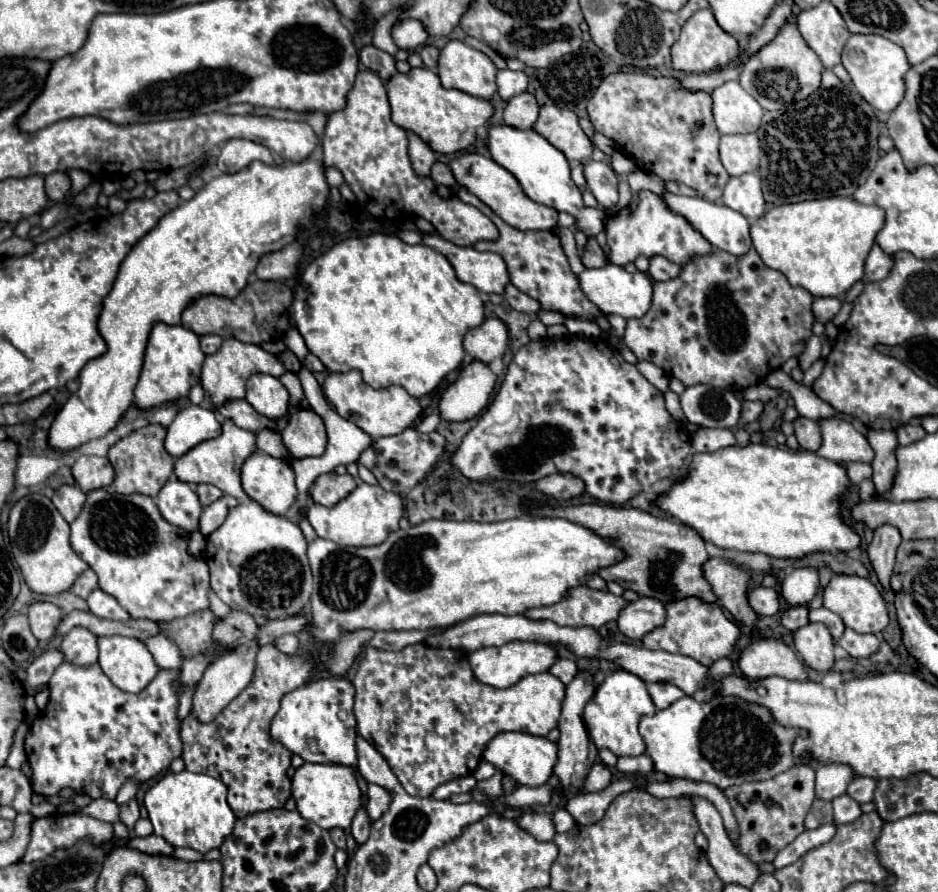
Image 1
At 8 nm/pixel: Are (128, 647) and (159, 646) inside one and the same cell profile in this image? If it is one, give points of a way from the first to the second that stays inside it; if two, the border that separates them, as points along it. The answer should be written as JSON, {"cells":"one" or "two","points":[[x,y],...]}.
{"cells":"two","points":[[144,641],[146,648],[148,648],[150,654],[152,654],[153,656],[153,659],[156,661],[156,664],[158,664],[158,666],[161,669]]}

